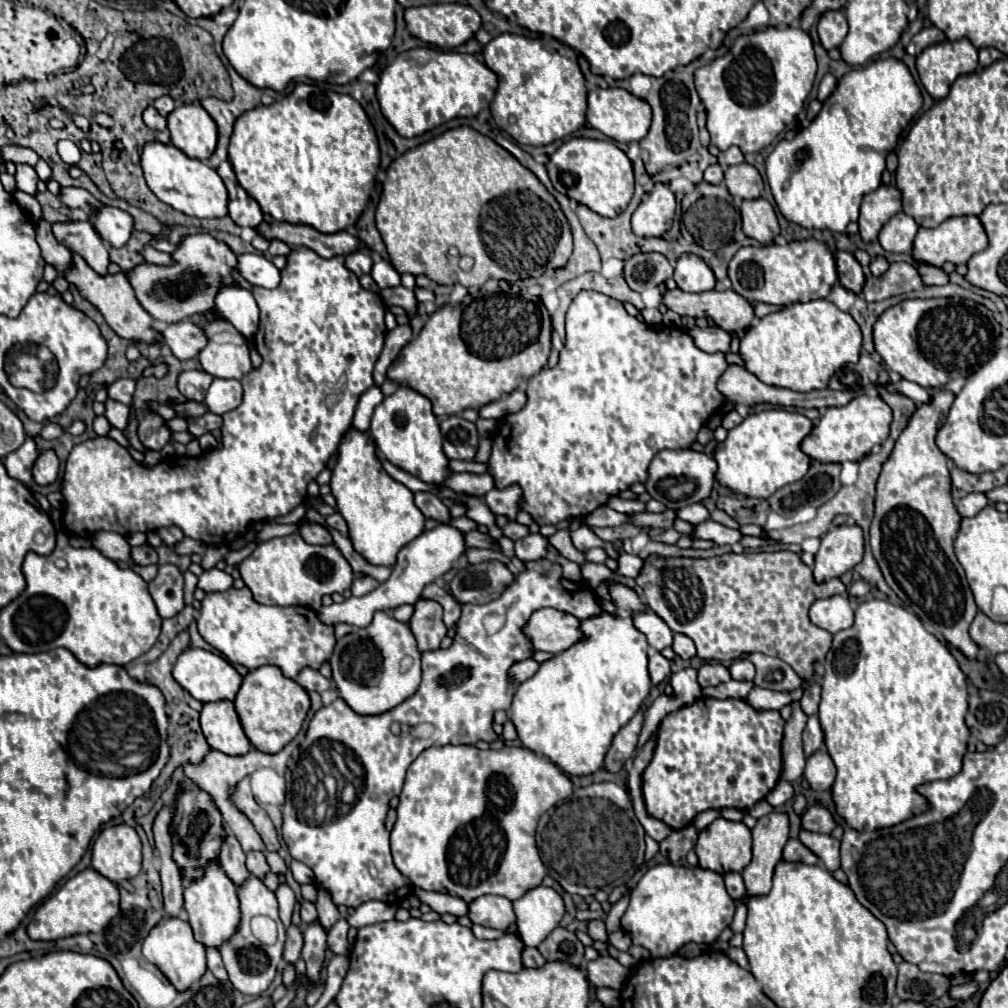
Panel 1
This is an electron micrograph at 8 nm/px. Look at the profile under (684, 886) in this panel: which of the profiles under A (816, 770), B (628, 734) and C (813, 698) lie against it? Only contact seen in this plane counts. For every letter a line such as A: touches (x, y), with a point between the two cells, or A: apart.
A: apart
B: apart
C: apart

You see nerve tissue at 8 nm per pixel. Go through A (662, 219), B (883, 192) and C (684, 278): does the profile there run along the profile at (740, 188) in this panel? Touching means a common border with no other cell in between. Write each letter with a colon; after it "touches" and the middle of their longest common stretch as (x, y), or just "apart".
A: apart
B: apart
C: apart

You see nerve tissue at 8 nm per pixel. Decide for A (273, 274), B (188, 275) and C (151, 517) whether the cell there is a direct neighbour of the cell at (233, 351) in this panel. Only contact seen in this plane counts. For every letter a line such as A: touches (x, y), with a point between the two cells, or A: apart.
A: apart
B: touches (197, 313)
C: touches (246, 374)

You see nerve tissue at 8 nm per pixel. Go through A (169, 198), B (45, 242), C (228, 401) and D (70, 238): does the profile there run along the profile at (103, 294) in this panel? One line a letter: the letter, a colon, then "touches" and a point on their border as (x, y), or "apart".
A: apart
B: touches (69, 265)
C: apart
D: touches (85, 262)

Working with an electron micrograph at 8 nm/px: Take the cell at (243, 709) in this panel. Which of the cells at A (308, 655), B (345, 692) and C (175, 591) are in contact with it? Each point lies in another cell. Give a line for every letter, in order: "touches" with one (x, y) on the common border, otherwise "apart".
A: touches (275, 666)
B: apart
C: apart

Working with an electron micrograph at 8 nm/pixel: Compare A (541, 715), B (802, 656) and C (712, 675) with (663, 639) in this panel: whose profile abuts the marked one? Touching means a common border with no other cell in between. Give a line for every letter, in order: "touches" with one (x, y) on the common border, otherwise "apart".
A: touches (640, 630)
B: touches (662, 619)
C: apart

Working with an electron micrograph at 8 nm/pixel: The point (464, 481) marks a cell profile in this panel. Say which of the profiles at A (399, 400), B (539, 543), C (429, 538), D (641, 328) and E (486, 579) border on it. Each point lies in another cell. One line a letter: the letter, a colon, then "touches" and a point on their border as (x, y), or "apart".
A: touches (445, 479)
B: apart
C: apart
D: touches (493, 478)
E: apart

